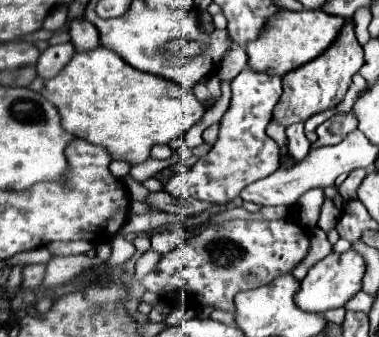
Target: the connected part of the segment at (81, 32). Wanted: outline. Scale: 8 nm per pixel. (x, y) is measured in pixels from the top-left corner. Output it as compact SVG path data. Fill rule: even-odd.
M74 19L70 23L70 37L72 37L72 45L74 45L76 53L92 51L100 45L96 27L86 19Z

